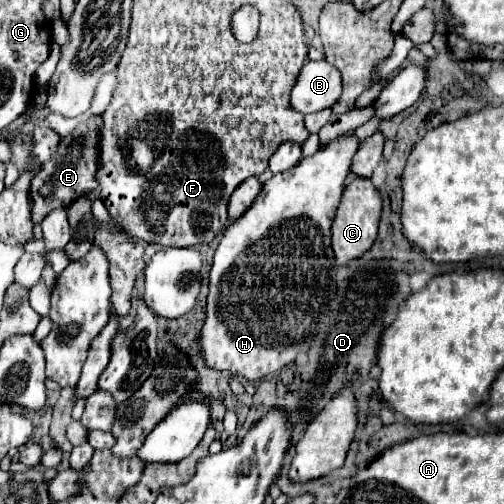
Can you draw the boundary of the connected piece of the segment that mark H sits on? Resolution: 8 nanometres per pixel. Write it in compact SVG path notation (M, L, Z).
M340 136L332 144L320 148L314 156L302 158L292 170L274 174L262 184L252 206L228 224L214 252L210 290L206 298L206 320L198 332L196 346L198 356L204 358L208 368L226 370L252 382L292 364L296 356L304 352L304 342L308 350L328 316L330 300L336 294L336 260L330 244L330 226L356 148L356 136Z

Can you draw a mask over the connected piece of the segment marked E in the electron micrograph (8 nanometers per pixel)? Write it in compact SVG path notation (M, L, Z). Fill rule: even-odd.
M92 116L88 122L82 122L70 136L62 138L54 156L54 162L46 162L38 176L30 182L30 200L32 200L32 220L40 224L44 216L60 206L70 206L80 196L98 188L96 170L98 170L98 148L96 140L100 136L102 118Z

